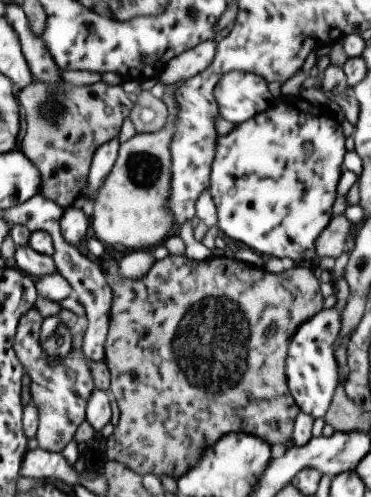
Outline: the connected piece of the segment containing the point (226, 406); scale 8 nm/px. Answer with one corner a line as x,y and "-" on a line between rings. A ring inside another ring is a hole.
171,254
173,258
165,258
165,260
156,260
157,261
157,278
161,278
164,286
161,286
160,289
155,292
155,288
157,286
153,286
153,290
149,290
147,286
141,281
141,279
133,280
132,278
122,278
120,274
118,274
118,261
110,260
99,262
102,266
102,271
106,276
107,282
110,284
112,288
112,305
111,309
109,309
109,329
108,335
104,344
105,349
105,362
110,370
110,388
114,394
115,398
115,407
116,407
116,418
114,420
114,431
111,436
108,436
106,439
106,452
108,461
116,461
121,462
127,468
134,470
136,473
147,474
153,473
159,476
160,474
168,474
173,478
177,478
179,475
182,475
189,467
196,465
199,460
201,460
201,456
203,456
203,451
207,448
210,448
221,438
224,434
227,433
247,433
254,434
256,437
261,437
264,441
267,441
271,446
277,445
279,443
286,443
289,438
292,437
294,431
295,417
300,413
300,408
297,406
295,399
291,396
289,392
289,387
287,384
287,375
285,372
286,358
288,353
288,346
292,336
297,332
297,329
301,327
305,322
308,322
315,314
319,314
321,310
323,310
324,305
324,297
321,293
321,282
319,279
315,277
313,271
305,266
298,266
295,264
289,264
282,272
279,273
271,273
267,271
265,268
255,267
245,265
242,261
237,261
235,259
227,258
227,257
209,257
203,261
195,261
189,258
186,258
184,255
178,256

